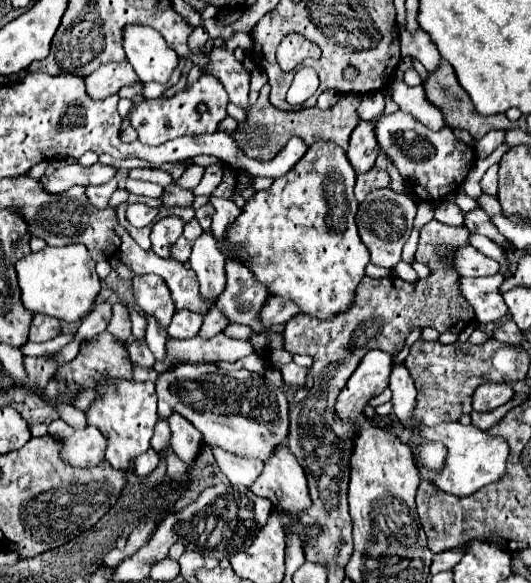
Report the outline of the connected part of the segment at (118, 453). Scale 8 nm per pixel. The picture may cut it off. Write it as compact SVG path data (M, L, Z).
M106 379L106 381L98 381L94 391L96 391L96 399L86 409L86 419L90 425L96 425L110 437L106 461L116 469L126 469L130 459L138 457L150 447L150 439L158 417L154 383Z

